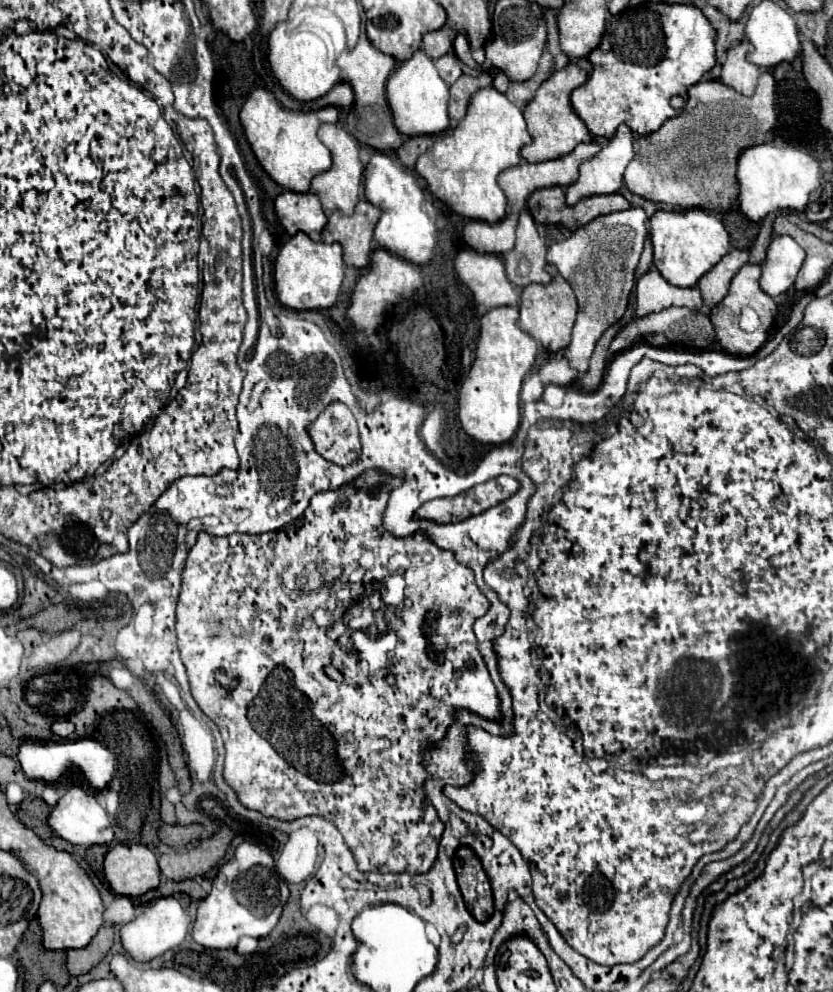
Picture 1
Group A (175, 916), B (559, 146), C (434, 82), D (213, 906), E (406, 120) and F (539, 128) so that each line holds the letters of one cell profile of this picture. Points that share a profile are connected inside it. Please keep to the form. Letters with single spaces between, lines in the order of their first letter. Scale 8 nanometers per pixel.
A
B F
C E
D

